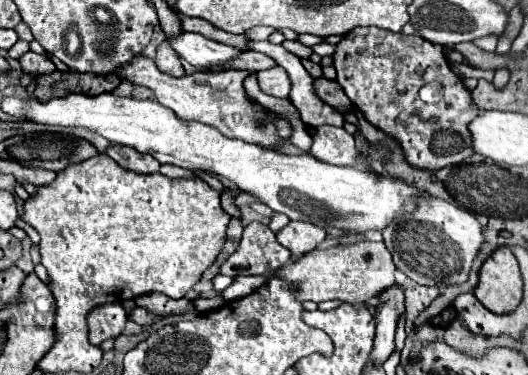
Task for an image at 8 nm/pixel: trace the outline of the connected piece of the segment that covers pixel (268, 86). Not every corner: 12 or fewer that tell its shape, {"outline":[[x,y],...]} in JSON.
{"outline":[[282,66],[262,70],[256,78],[262,92],[288,98],[292,84]]}

